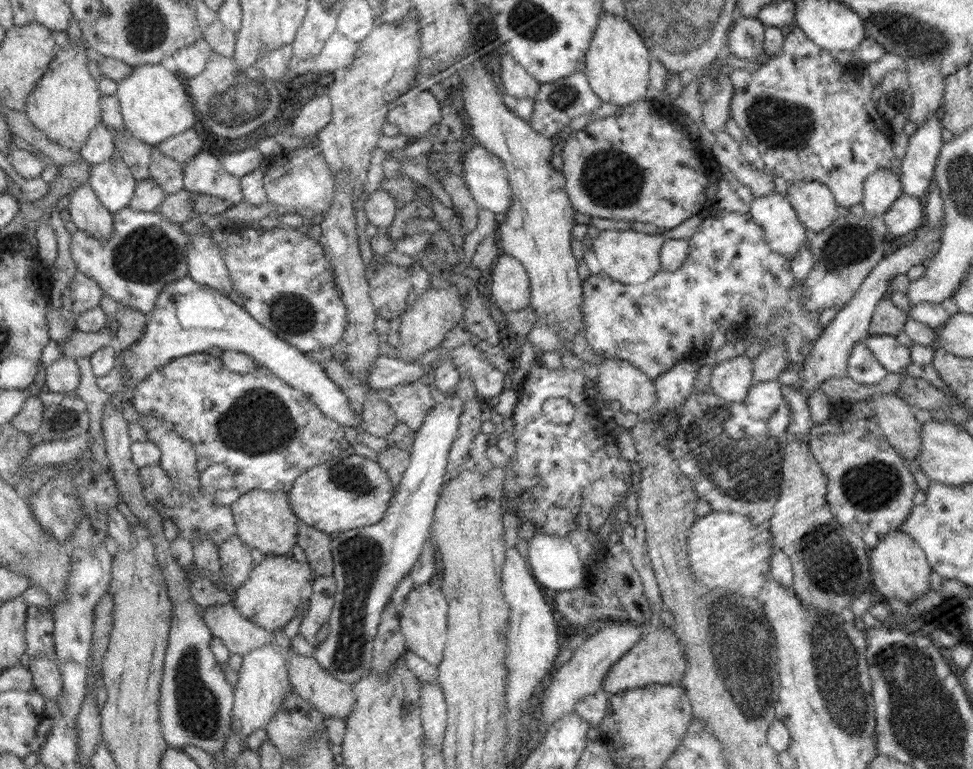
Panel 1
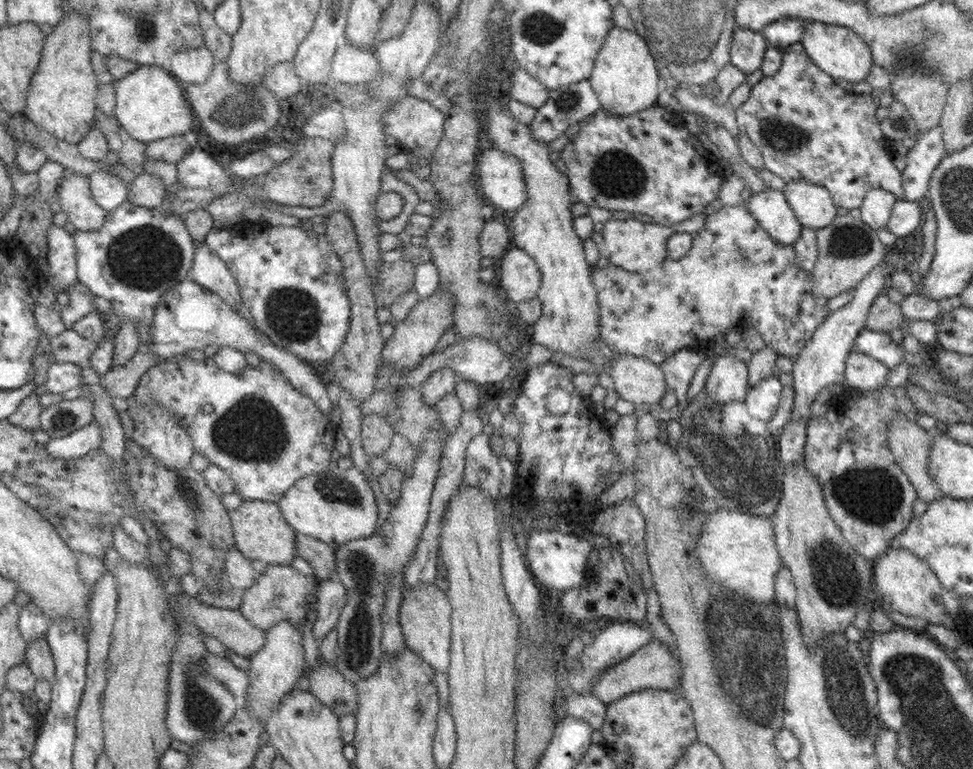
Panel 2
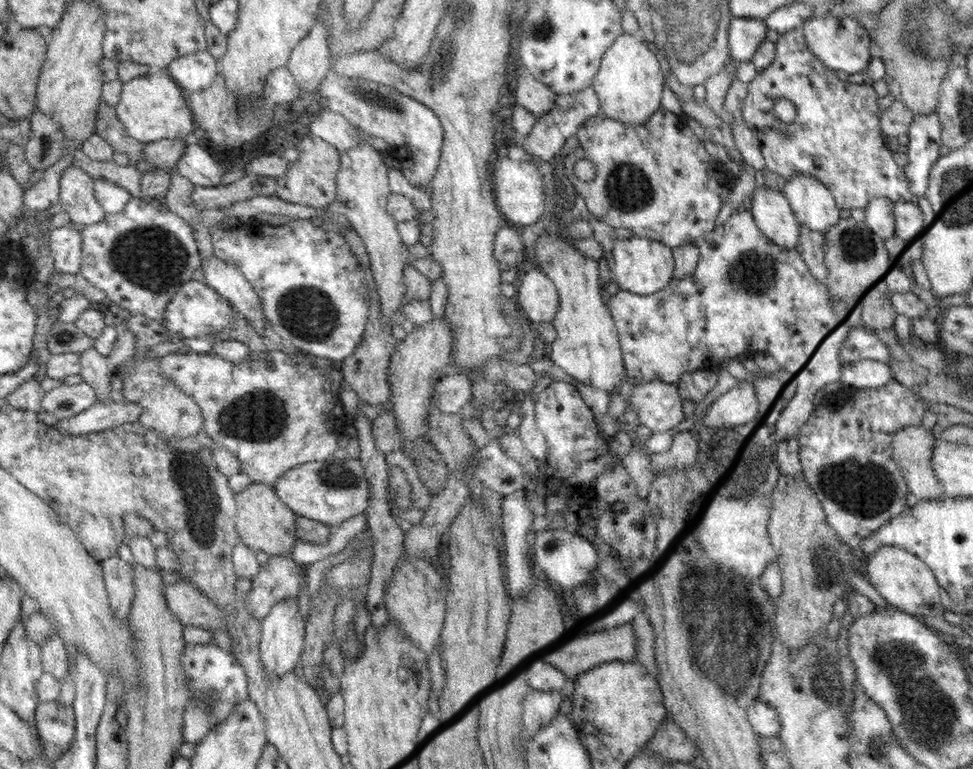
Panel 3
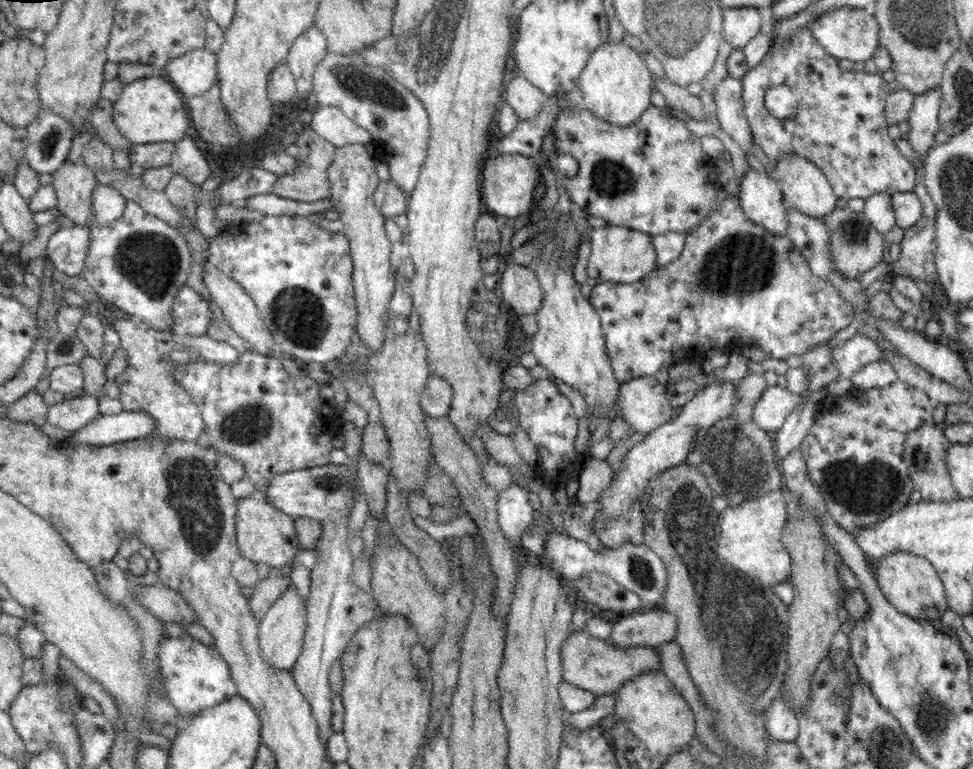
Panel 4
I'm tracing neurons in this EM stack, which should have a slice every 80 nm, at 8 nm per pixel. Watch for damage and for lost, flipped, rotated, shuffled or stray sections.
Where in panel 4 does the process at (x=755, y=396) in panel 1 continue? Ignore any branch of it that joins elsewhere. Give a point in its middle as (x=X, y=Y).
(x=775, y=405)

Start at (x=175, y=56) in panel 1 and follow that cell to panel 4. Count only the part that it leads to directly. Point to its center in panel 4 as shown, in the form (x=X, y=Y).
(x=196, y=72)

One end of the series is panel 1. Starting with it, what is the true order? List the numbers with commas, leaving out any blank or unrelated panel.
1, 2, 3, 4

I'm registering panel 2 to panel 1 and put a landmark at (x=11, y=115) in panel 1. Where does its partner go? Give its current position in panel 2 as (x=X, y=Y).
(x=6, y=111)

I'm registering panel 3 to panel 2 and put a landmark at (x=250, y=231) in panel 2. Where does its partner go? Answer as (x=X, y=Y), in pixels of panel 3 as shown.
(x=257, y=231)

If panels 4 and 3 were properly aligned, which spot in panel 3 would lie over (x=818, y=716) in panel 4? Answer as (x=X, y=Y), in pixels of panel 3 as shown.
(x=806, y=708)

